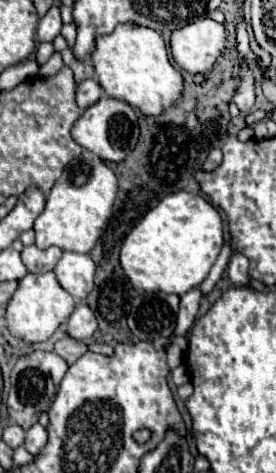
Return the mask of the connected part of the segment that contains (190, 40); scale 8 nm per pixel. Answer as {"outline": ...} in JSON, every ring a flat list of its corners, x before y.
{"outline":[[204,18,172,32,170,50,176,64,190,74,208,72,226,46,226,30,222,24]]}

